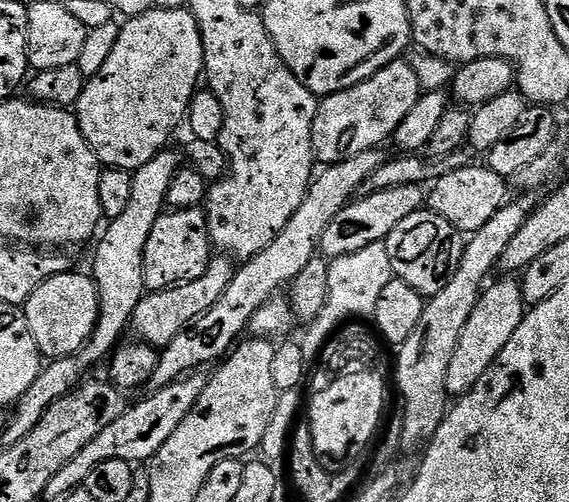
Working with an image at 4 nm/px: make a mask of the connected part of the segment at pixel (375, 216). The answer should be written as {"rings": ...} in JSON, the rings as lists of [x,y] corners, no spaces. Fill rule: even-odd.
{"rings":[[[402,185],[399,189],[383,189],[383,193],[371,193],[371,197],[354,198],[327,225],[327,233],[323,233],[320,254],[332,261],[339,257],[347,257],[347,253],[359,253],[359,249],[367,249],[367,245],[383,243],[389,234],[400,225],[411,213],[422,210],[426,206],[427,195],[421,187]]]}

